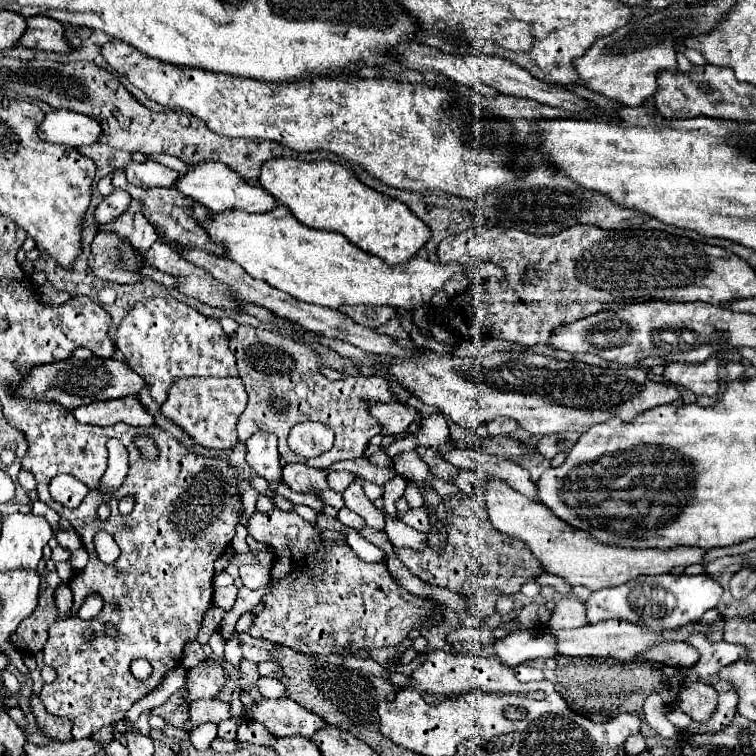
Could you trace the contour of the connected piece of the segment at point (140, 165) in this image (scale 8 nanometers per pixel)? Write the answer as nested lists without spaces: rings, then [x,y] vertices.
[[[157,160],[131,162],[125,168],[127,180],[141,188],[173,188],[173,182],[179,178],[179,172],[163,166]]]

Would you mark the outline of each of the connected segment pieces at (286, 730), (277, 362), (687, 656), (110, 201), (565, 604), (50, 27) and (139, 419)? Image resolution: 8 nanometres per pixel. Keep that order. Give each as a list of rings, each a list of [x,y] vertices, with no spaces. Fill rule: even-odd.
[[[289,698],[277,700],[259,700],[251,706],[243,706],[245,716],[269,728],[275,736],[313,736],[319,728],[325,726],[317,714],[301,708]]]
[[[239,326],[239,330],[229,338],[229,348],[237,356],[239,378],[245,384],[249,394],[249,402],[241,420],[237,422],[239,440],[245,442],[255,432],[271,432],[279,440],[279,454],[287,462],[299,462],[315,468],[327,468],[341,460],[361,458],[369,440],[381,432],[381,424],[369,416],[367,402],[393,402],[395,398],[389,392],[389,384],[379,376],[349,376],[343,380],[327,380],[319,374],[321,358],[317,352],[305,348],[303,344],[285,338],[281,334],[273,334],[253,326]],[[273,396],[283,396],[289,400],[287,412],[271,412],[267,402]],[[299,422],[321,422],[329,426],[335,434],[335,444],[329,452],[319,454],[317,458],[301,458],[287,446],[289,430]]]
[[[659,644],[655,650],[655,662],[673,668],[691,668],[699,660],[699,652],[689,644]]]
[[[113,190],[107,198],[103,198],[95,208],[95,222],[105,224],[119,218],[129,206],[129,194],[125,190]]]
[[[563,596],[551,616],[549,626],[559,630],[559,628],[581,628],[587,624],[585,616],[585,604],[575,598],[575,596]]]
[[[29,16],[27,30],[19,40],[25,48],[51,50],[51,52],[69,52],[71,46],[63,36],[63,26],[49,16]]]
[[[135,396],[87,404],[87,406],[75,408],[73,416],[81,424],[91,424],[91,426],[113,426],[117,422],[125,422],[131,426],[147,428],[153,424],[153,416],[139,404]]]

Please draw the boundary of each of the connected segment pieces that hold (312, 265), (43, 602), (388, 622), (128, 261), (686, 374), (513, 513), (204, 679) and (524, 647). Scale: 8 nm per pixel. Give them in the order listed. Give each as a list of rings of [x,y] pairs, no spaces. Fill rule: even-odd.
[[[279,204],[279,208],[273,208],[269,212],[263,214],[249,214],[245,210],[229,210],[229,212],[219,212],[219,214],[209,214],[207,220],[203,222],[205,232],[209,234],[209,238],[213,240],[213,244],[221,244],[223,248],[223,256],[227,256],[229,260],[237,262],[247,274],[251,274],[253,278],[265,280],[267,284],[271,284],[273,288],[279,288],[287,294],[291,294],[297,300],[303,302],[311,302],[311,304],[321,304],[321,306],[329,306],[329,308],[339,308],[343,304],[385,304],[385,306],[393,306],[393,308],[407,308],[407,310],[415,310],[423,304],[429,304],[433,294],[443,290],[443,284],[459,272],[459,268],[465,270],[465,274],[475,274],[477,278],[503,278],[503,270],[491,262],[483,262],[479,266],[461,266],[457,262],[429,262],[427,258],[411,258],[405,264],[397,264],[397,266],[389,266],[385,260],[357,248],[355,244],[351,244],[345,236],[341,236],[339,232],[329,232],[329,230],[315,230],[309,228],[305,224],[301,224],[285,206]]]
[[[45,588],[37,600],[37,608],[29,618],[21,622],[17,632],[11,636],[11,644],[21,650],[23,654],[39,654],[49,638],[47,630],[57,618],[57,608],[53,602],[53,590]]]
[[[255,510],[247,522],[247,532],[273,552],[271,578],[267,584],[269,596],[265,596],[263,600],[263,612],[255,616],[253,624],[247,630],[253,638],[265,638],[269,642],[291,646],[303,654],[329,656],[339,652],[369,652],[373,648],[397,646],[405,640],[409,630],[433,628],[435,622],[441,620],[437,614],[437,600],[427,596],[415,596],[401,588],[387,572],[385,560],[365,562],[345,542],[323,540],[321,530],[313,528],[293,510]]]
[[[99,232],[95,236],[95,240],[91,242],[91,254],[89,254],[89,268],[91,272],[101,278],[101,280],[111,280],[111,282],[119,282],[119,284],[131,284],[137,280],[143,280],[143,276],[139,274],[141,268],[141,260],[139,256],[133,252],[133,248],[129,244],[125,244],[119,236],[111,234],[111,232]]]
[[[717,358],[705,360],[701,364],[669,364],[665,366],[665,376],[679,386],[693,390],[697,396],[715,396],[719,374],[717,374]]]
[[[479,472],[481,478],[487,480],[485,488],[485,500],[487,510],[493,528],[497,528],[503,534],[515,536],[523,540],[535,558],[545,566],[547,572],[567,580],[571,586],[585,586],[591,592],[607,588],[607,586],[621,586],[637,576],[643,574],[669,574],[673,568],[685,568],[691,564],[703,562],[703,548],[669,548],[669,550],[657,550],[657,548],[619,548],[597,542],[589,532],[571,528],[563,520],[559,520],[549,508],[545,508],[541,502],[531,500],[517,490],[513,490],[503,480],[497,480],[493,474]]]
[[[205,660],[197,668],[187,670],[187,694],[181,704],[191,704],[197,698],[215,698],[225,684],[225,668],[217,662]]]
[[[535,630],[515,632],[503,640],[497,640],[495,650],[499,654],[499,660],[513,668],[535,658],[553,658],[555,640],[549,630],[537,630],[537,634]]]

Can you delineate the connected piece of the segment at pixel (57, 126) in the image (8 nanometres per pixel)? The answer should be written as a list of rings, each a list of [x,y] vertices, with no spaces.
[[[53,110],[43,118],[37,132],[45,142],[81,148],[99,140],[101,124],[89,116],[81,116],[79,112]]]

